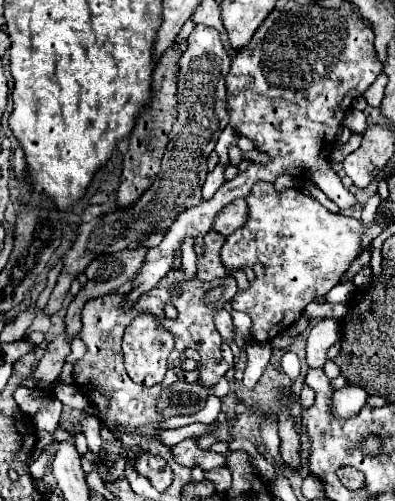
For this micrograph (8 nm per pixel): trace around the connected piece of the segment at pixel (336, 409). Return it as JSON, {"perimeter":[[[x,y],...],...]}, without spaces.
{"perimeter":[[[346,385],[344,389],[338,389],[334,391],[332,395],[332,403],[330,403],[330,409],[332,409],[332,417],[334,419],[350,419],[354,415],[360,413],[360,409],[364,407],[366,403],[366,393],[364,389],[356,389],[356,385]]]}

